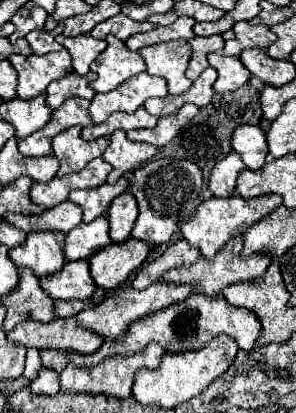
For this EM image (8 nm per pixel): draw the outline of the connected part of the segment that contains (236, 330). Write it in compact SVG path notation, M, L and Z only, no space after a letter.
M191 294L187 300L173 304L165 310L159 310L143 320L137 320L135 324L131 324L131 328L127 330L127 336L123 336L123 340L105 340L103 346L89 356L77 354L77 352L63 352L63 350L43 350L41 352L41 362L45 368L55 370L55 372L63 372L63 368L73 362L79 368L93 368L95 364L99 364L101 360L109 358L109 356L133 356L137 352L143 352L143 348L151 342L157 342L165 352L187 352L187 350L199 350L203 346L207 346L217 334L229 334L231 338L237 340L237 344L243 350L251 350L257 342L257 338L261 336L261 324L257 320L257 316L247 310L247 308L235 308L231 304L227 304L227 300L219 294L215 298L209 296L199 296L199 294Z

